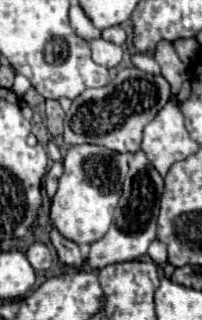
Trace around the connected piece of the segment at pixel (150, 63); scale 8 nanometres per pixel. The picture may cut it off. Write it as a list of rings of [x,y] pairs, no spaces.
[[[134,55],[132,63],[134,63],[134,67],[138,67],[146,73],[152,73],[152,75],[160,73],[160,65],[156,63],[156,59],[152,55]]]

